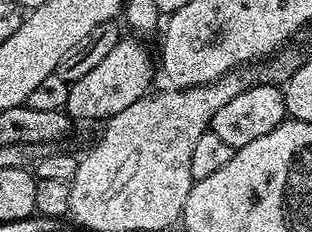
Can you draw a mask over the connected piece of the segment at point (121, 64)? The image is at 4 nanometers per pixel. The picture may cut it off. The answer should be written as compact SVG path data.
M122 37L121 41L111 48L103 61L92 72L87 72L79 80L75 80L67 92L67 104L64 111L70 119L77 118L101 118L108 120L115 116L115 112L123 112L123 108L131 108L135 100L146 97L150 93L149 85L153 82L153 66L155 70L155 58L145 51L145 46L136 37Z

